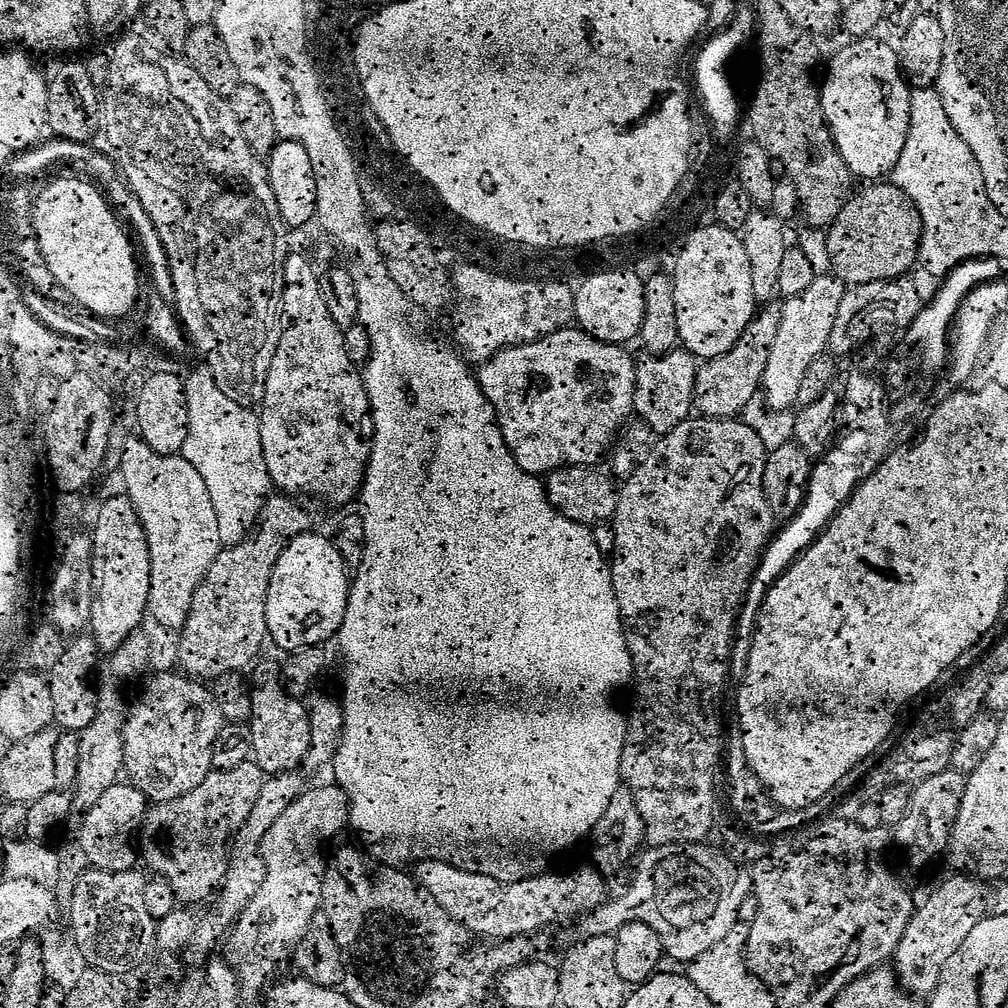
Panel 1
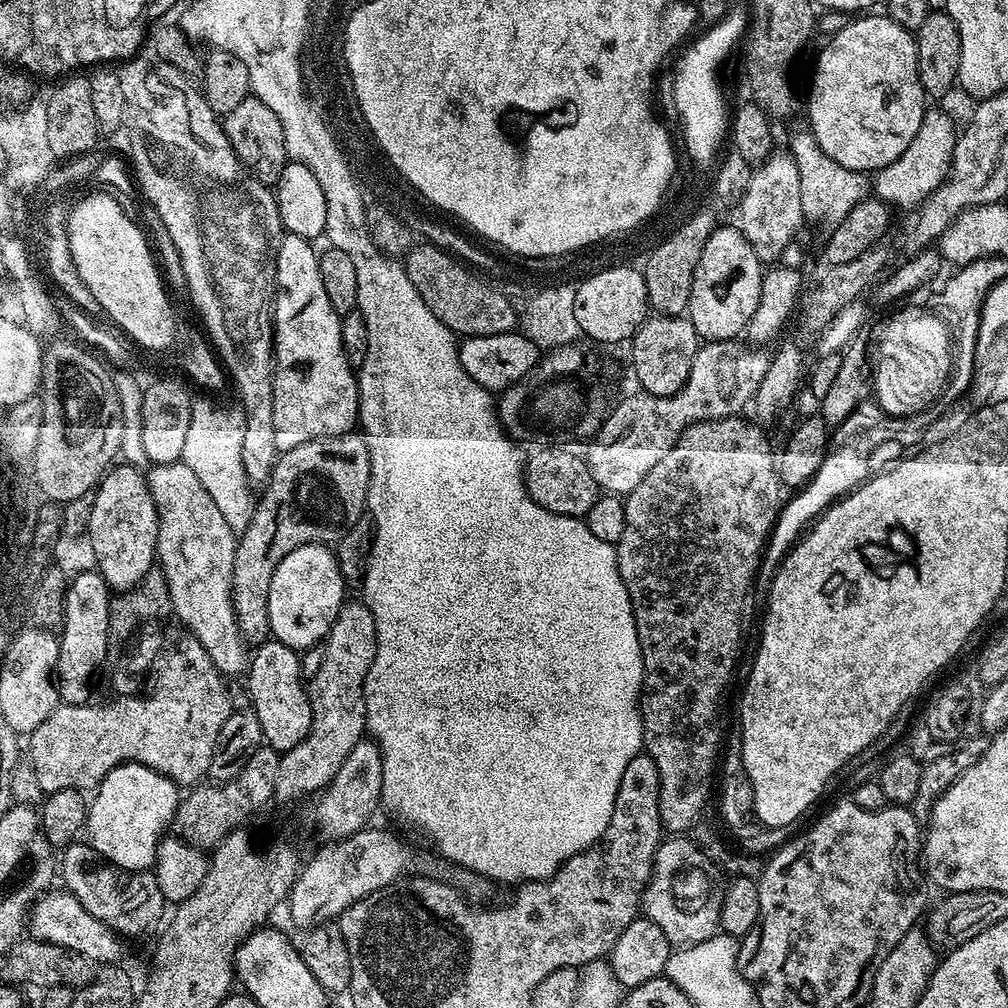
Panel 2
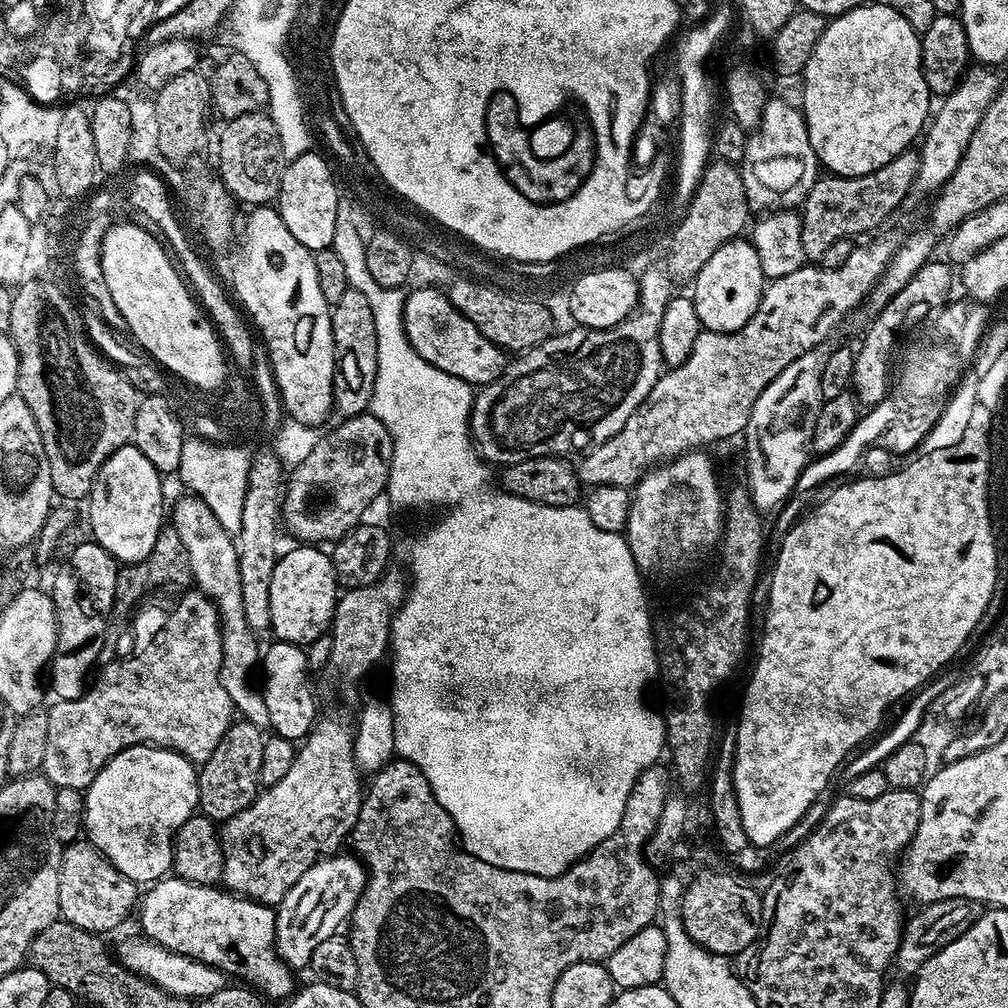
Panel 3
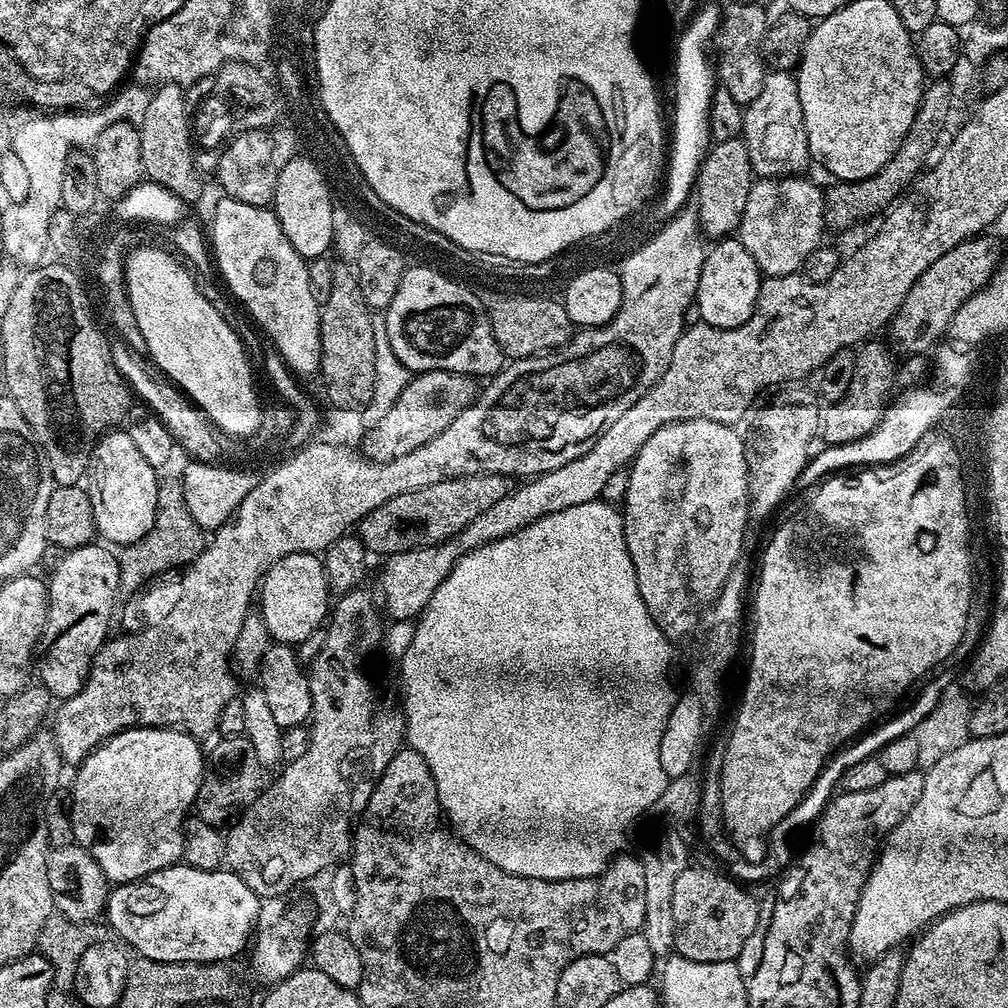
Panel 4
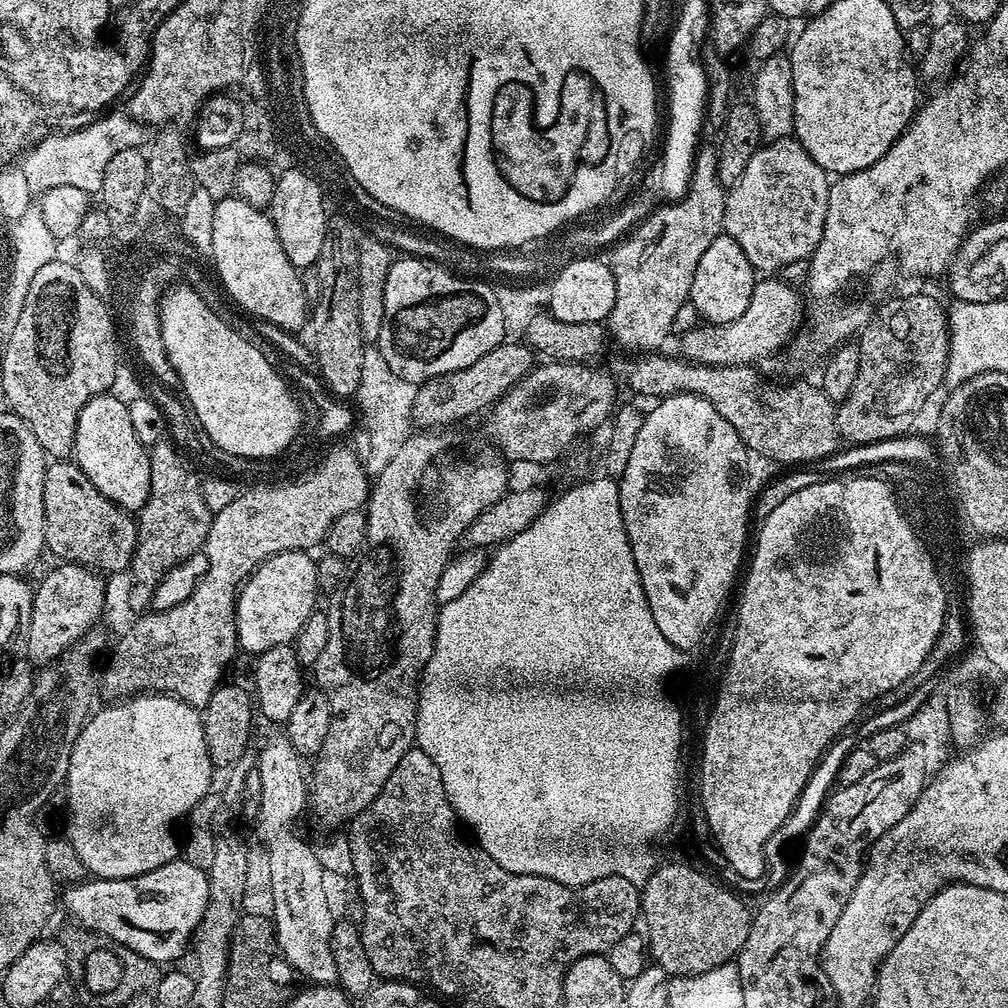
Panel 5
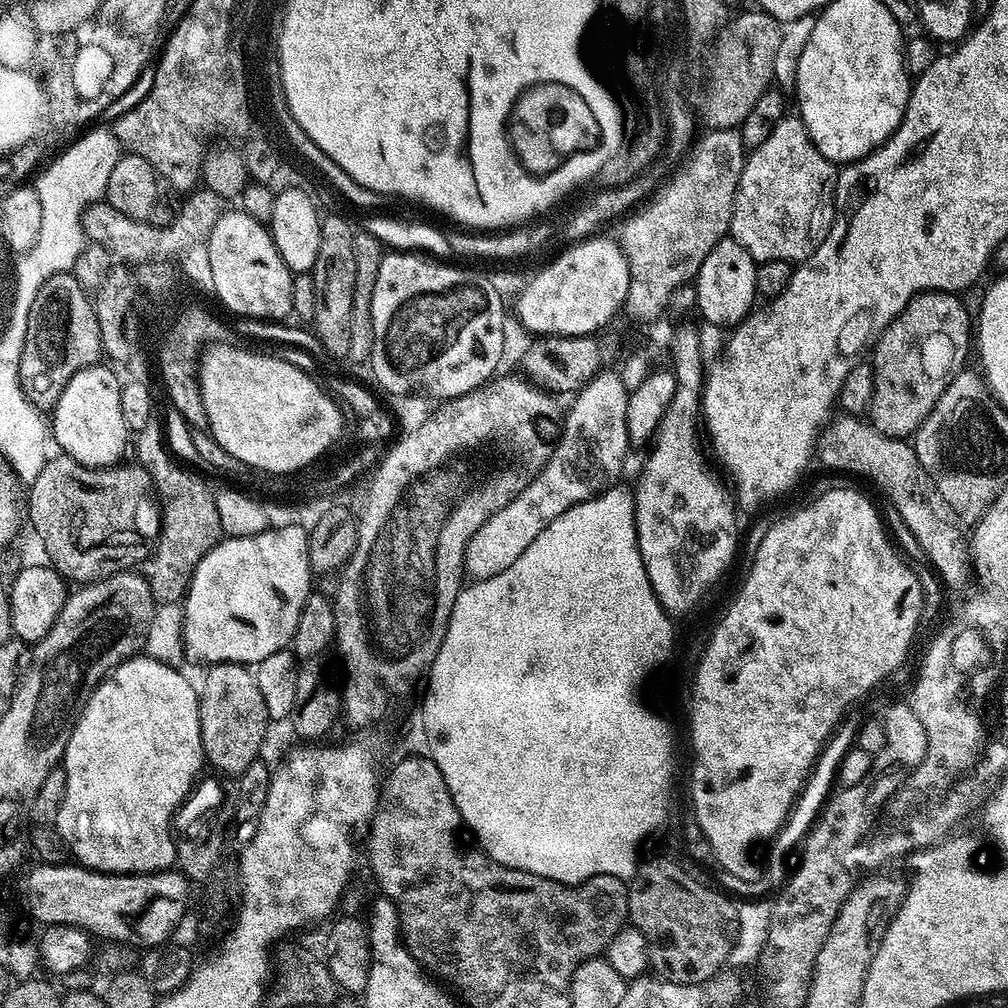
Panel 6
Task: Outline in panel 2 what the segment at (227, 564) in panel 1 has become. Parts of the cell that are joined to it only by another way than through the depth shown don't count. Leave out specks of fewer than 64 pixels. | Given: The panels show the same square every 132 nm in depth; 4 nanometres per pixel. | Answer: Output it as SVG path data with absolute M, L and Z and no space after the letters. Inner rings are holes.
M349 430L341 436L323 436L322 439L302 442L302 446L294 446L289 452L280 452L272 477L263 485L264 494L255 501L250 518L250 526L239 533L234 554L234 570L232 571L232 605L240 632L245 641L260 642L269 635L268 599L270 598L270 582L274 578L274 570L278 570L278 562L290 554L290 550L298 550L298 546L307 544L335 545L337 540L354 526L365 515L368 503L368 487L370 486L370 454L368 444L359 431Z

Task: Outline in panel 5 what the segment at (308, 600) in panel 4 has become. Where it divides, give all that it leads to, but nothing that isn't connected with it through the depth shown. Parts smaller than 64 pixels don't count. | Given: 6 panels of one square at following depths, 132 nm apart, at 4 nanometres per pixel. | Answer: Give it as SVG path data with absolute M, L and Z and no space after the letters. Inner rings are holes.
M307 551L283 552L265 560L239 589L236 597L238 644L259 654L279 644L292 644L306 618L317 607L316 560Z

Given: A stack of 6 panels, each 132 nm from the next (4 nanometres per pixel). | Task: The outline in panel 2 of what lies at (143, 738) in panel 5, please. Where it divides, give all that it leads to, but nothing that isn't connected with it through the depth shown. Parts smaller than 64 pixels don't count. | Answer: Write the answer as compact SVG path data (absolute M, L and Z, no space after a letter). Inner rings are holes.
M125 762L116 765L115 768L110 768L105 774L103 780L100 781L98 787L95 789L94 795L91 797L90 803L88 804L88 822L86 825L86 840L87 843L91 844L92 849L103 856L109 864L116 864L119 868L125 868L128 872L143 872L151 869L156 863L156 847L159 846L162 837L169 831L170 825L173 823L176 815L176 806L178 803L178 786L168 776L163 776L160 772L155 772L152 768L147 768L145 764L134 764L131 762Z

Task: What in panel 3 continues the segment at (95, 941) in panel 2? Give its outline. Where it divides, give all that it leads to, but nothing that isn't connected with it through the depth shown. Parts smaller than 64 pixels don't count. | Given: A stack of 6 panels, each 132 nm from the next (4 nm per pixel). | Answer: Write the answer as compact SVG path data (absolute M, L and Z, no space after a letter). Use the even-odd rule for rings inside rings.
M143 934L135 935L117 942L116 948L114 947L116 959L123 968L129 968L135 976L150 981L171 996L179 996L185 1002L205 1000L210 994L218 994L218 990L222 990L229 983L228 973L218 971L211 964L203 964L200 960L183 956L174 950L166 950Z

